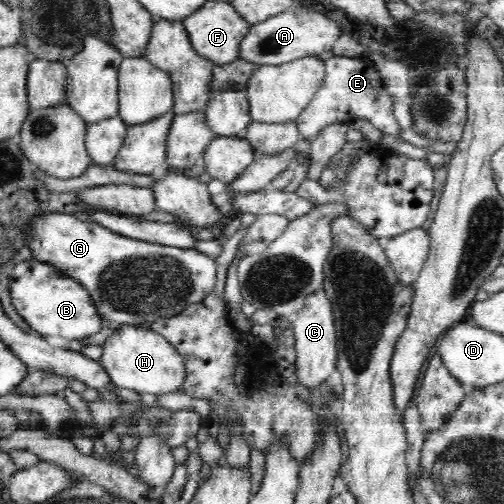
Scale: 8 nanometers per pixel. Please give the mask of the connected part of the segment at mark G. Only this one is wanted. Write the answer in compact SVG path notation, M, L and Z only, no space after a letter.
M44 214L36 217L33 224L26 226L26 247L30 249L32 258L42 261L43 263L51 264L53 267L58 267L66 275L78 280L80 284L89 292L92 301L97 307L97 312L104 321L111 322L113 326L119 324L144 324L151 323L156 320L165 317L174 317L181 312L182 309L187 308L191 304L197 304L204 300L204 296L208 296L214 290L214 284L216 284L216 261L214 257L210 257L202 252L198 252L196 249L182 249L172 246L155 244L151 241L137 240L131 237L120 235L108 231L108 228L101 226L98 222L88 222L85 218L80 218L75 214Z

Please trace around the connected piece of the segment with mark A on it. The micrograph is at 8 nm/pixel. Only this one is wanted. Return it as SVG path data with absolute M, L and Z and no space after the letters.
M293 4L287 11L263 20L251 28L241 38L239 58L253 65L283 65L300 57L317 56L331 50L333 44L343 35L342 29L332 19L314 10L300 8Z

